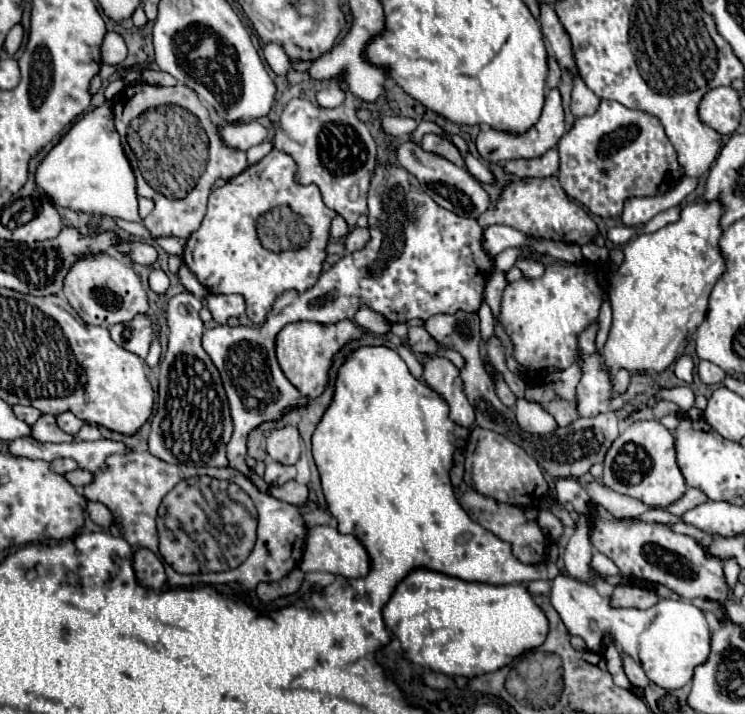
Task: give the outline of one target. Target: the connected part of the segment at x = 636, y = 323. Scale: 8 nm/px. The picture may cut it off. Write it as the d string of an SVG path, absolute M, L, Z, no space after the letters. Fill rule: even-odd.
M719 203L685 205L677 223L669 223L649 235L639 235L623 247L625 259L611 277L609 287L613 325L609 331L609 339L601 351L601 355L605 357L605 369L627 369L629 373L663 373L677 357L683 355L691 335L705 319L711 289L717 283L719 275L725 271L725 261L719 255L717 247L717 241L721 237L721 213L723 207Z

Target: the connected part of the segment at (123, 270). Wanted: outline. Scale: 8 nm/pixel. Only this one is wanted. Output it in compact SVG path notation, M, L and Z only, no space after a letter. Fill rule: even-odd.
M107 253L91 255L77 261L71 267L69 275L65 277L63 293L69 299L71 307L87 325L111 327L115 323L131 321L137 315L147 315L147 309L149 309L147 291L141 285L135 271L123 261L119 261L117 257Z

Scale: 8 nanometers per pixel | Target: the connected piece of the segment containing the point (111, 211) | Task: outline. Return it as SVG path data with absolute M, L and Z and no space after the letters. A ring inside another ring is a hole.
M112 102L85 113L69 133L47 153L37 169L37 187L45 191L55 205L119 217L125 221L141 221L137 213L137 183L131 163L123 151L121 137L113 125Z

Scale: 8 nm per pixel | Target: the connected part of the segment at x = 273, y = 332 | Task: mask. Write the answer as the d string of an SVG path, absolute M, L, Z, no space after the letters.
M383 163L377 165L371 177L371 187L367 195L367 207L369 207L369 245L365 245L361 251L353 251L351 255L341 257L319 281L299 293L299 291L285 291L271 311L265 317L265 323L259 325L217 325L205 331L203 335L203 347L213 359L215 367L221 373L223 387L227 391L229 407L231 407L231 419L233 419L233 437L227 445L227 459L231 467L239 469L239 457L245 457L247 453L247 439L253 429L257 429L265 421L281 421L287 413L307 407L309 399L301 395L289 379L283 375L277 357L275 357L275 339L281 333L281 329L293 321L313 321L319 325L333 325L337 321L353 319L357 309L361 305L367 305L375 313L383 315L391 325L395 323L407 323L409 319L417 317L427 321L429 317L437 313L477 313L481 307L481 301L485 299L485 285L491 273L495 271L491 255L483 247L483 227L475 219L457 217L449 211L443 211L423 189L417 185L417 179L411 173L405 173L401 165Z

